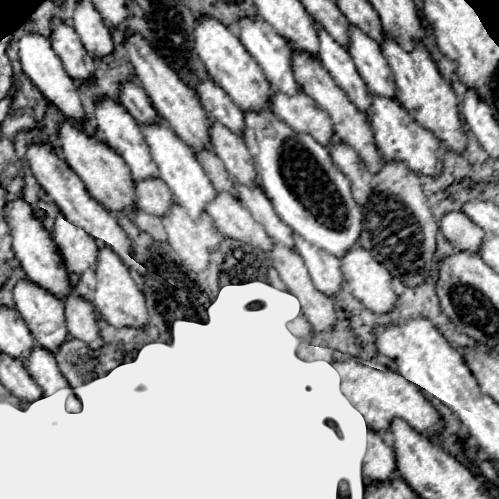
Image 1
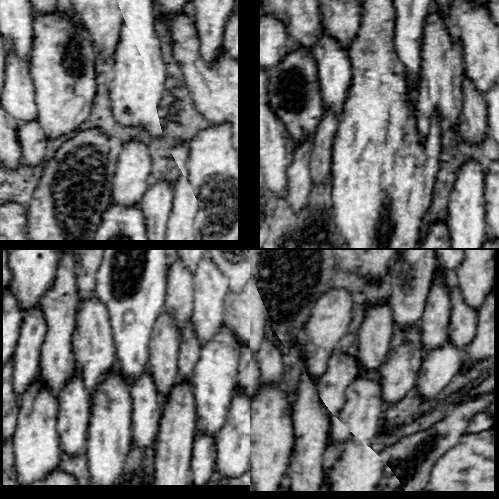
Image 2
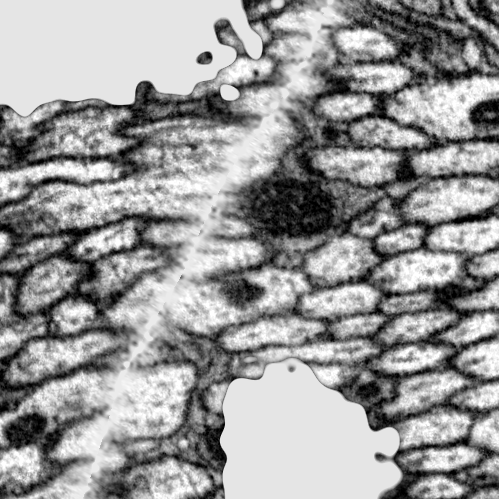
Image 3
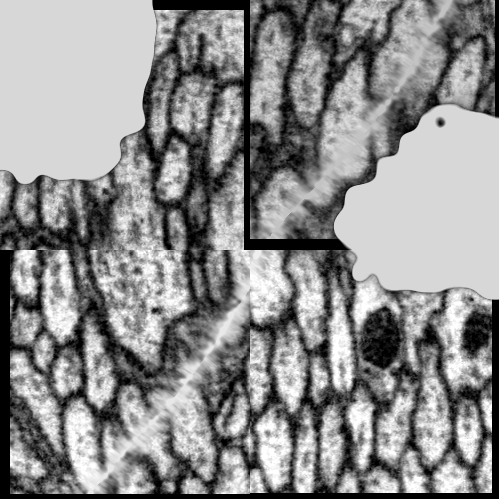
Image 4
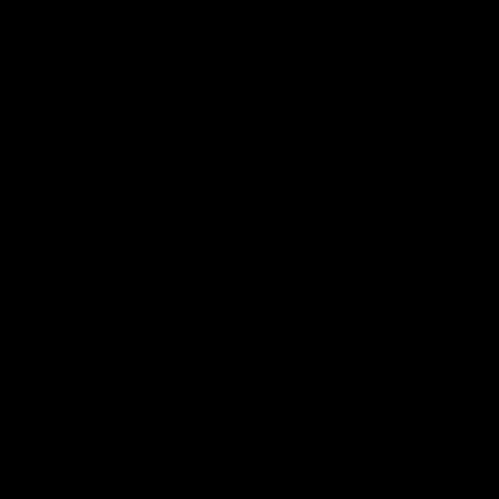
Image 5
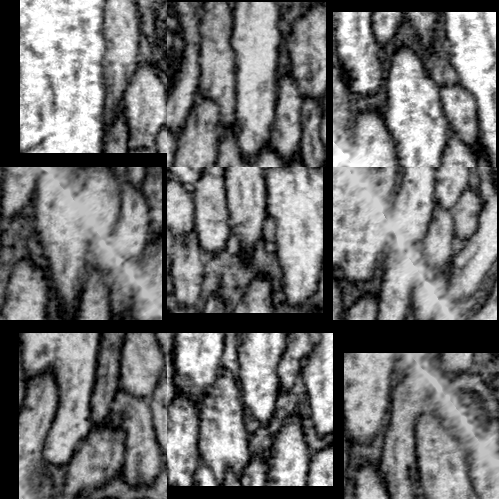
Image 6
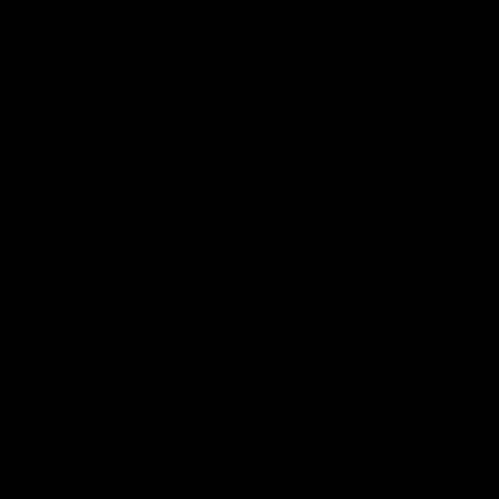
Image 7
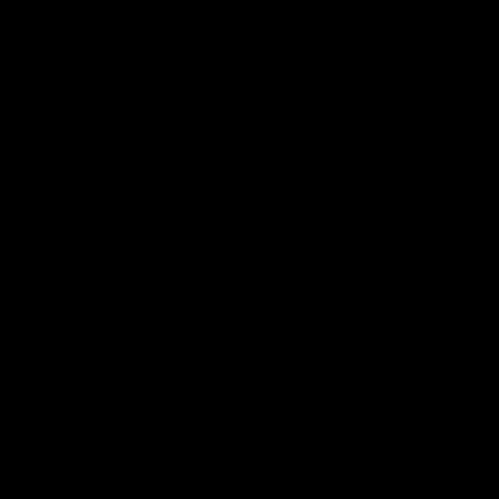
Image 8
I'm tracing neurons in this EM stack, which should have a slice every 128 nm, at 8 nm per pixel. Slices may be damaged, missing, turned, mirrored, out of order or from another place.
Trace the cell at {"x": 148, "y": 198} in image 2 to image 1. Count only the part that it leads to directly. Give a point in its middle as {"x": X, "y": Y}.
{"x": 326, "y": 276}

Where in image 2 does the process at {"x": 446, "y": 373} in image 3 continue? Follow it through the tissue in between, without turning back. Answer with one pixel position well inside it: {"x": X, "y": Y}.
{"x": 93, "y": 346}

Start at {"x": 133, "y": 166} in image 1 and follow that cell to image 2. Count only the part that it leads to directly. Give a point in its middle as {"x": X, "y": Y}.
{"x": 236, "y": 443}

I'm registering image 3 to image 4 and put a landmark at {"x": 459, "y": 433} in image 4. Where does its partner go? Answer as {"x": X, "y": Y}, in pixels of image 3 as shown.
{"x": 479, "y": 445}

